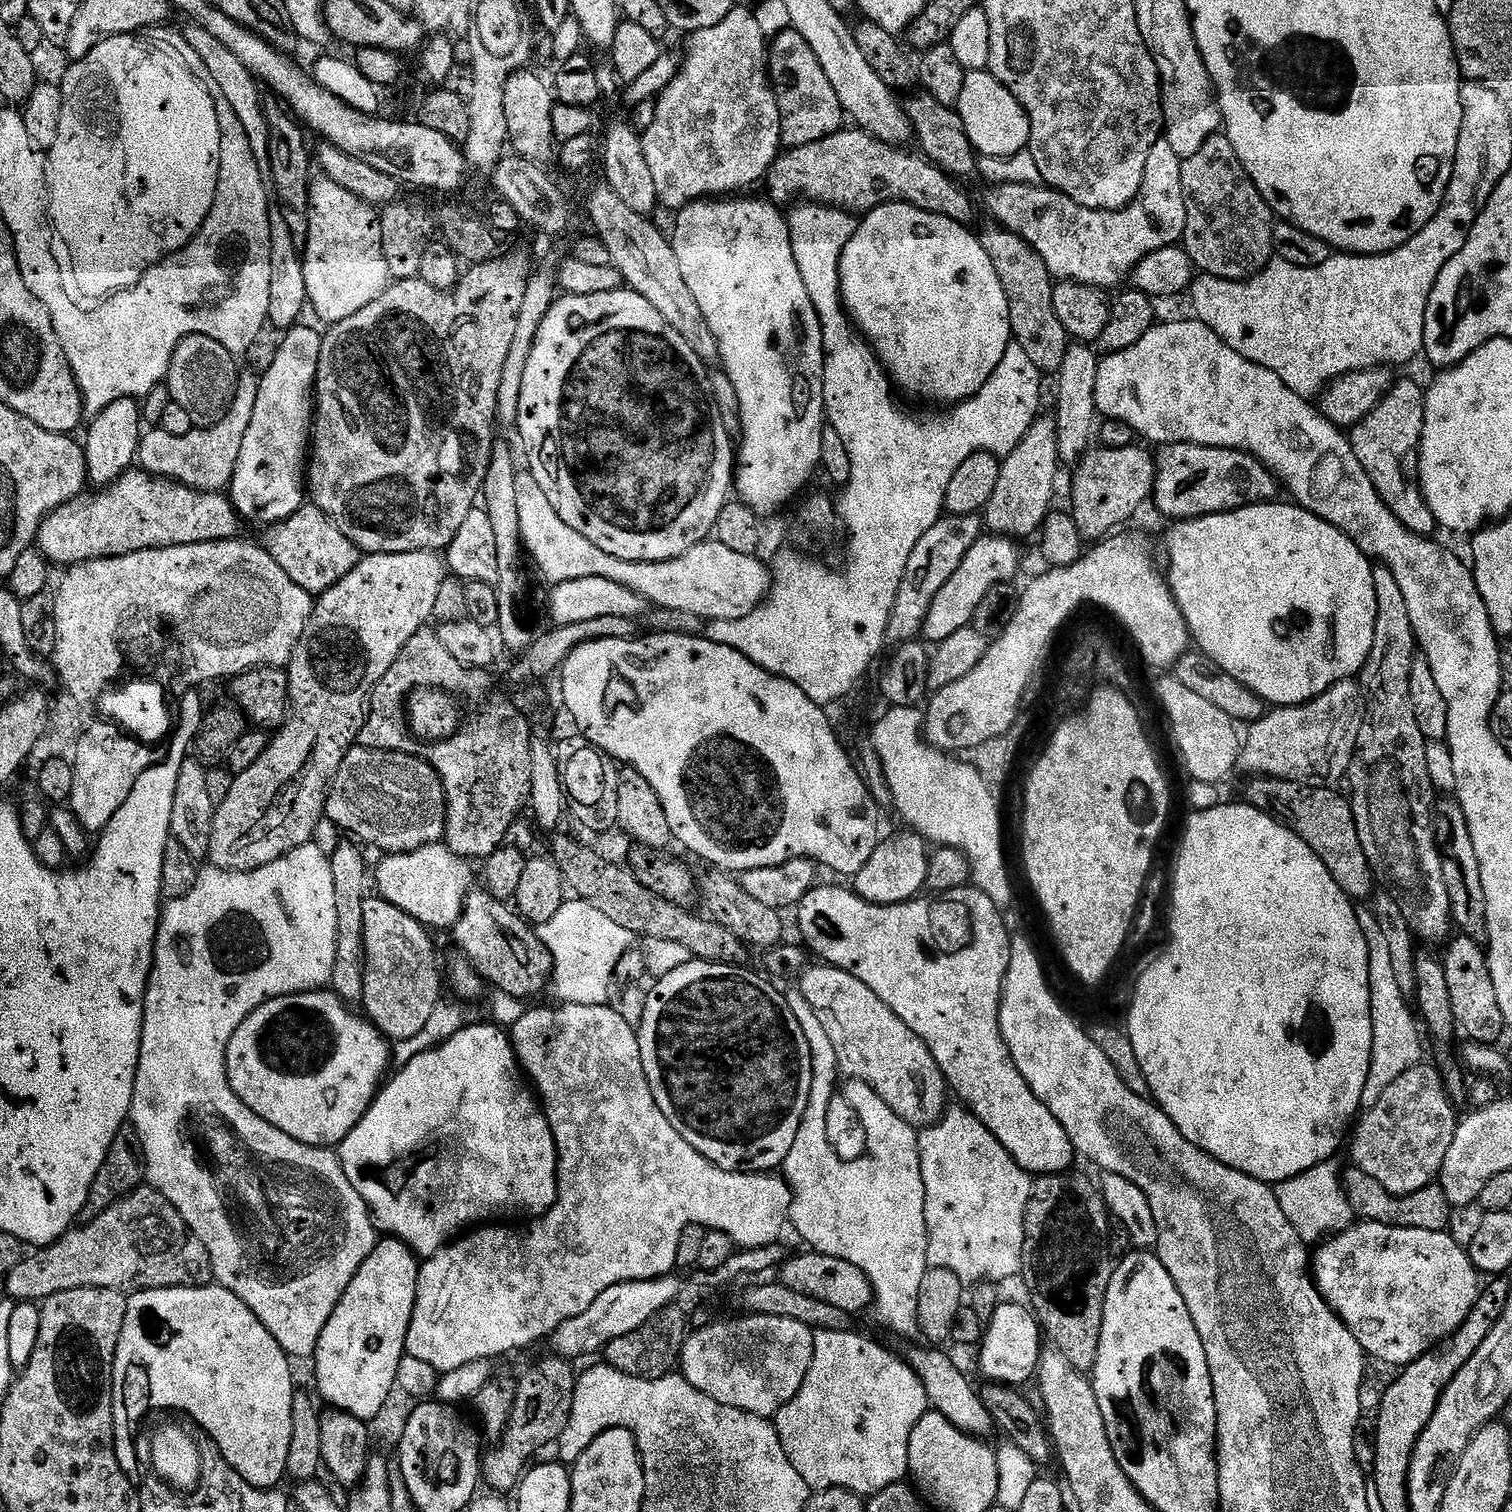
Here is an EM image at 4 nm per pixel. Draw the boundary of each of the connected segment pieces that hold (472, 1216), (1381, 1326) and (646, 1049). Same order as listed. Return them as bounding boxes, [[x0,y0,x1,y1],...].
[[338,1023,556,1258],[1310,1222,1482,1366],[638,959,812,1172]]

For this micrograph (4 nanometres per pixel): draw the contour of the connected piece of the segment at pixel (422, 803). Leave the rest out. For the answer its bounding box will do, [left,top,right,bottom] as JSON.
[324,748,444,853]

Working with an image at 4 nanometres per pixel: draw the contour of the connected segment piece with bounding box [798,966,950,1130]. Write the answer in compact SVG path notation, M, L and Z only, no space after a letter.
M809 966L799 973L798 991L804 995L806 1002L810 1002L810 1010L814 1010L818 1022L822 1022L826 1029L830 1046L834 1046L837 1069L843 1075L845 1072L848 1078L861 1080L871 1086L882 1098L882 1102L886 1102L886 1106L890 1106L890 1110L894 1110L898 1118L902 1118L913 1128L923 1130L929 1124L936 1123L946 1111L950 1089L926 1042L922 1042L922 1038L918 1038L918 1034L914 1034L914 1030L910 1030L910 1026L906 1026L906 1022L902 1022L902 1018L898 1018L894 1010L890 1010L890 1006L886 1006L886 1002L882 1002L882 998L878 998L874 990L870 990L870 986L866 986L866 982L858 982L854 974L841 968L819 967Z

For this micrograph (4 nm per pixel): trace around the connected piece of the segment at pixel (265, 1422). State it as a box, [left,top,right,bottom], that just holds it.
[112,1282,298,1490]

